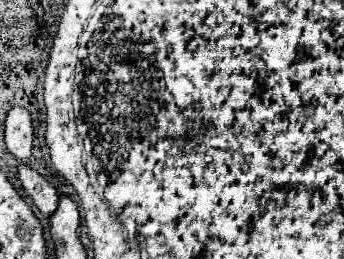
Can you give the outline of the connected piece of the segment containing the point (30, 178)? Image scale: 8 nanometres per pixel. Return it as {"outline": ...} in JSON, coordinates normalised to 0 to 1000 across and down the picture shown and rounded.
{"outline":[[[55,633],[49,687],[55,687],[61,718],[73,726],[73,741],[84,749],[84,764],[96,772],[96,788],[125,826],[137,826],[137,834],[154,826],[154,811],[166,803],[166,772],[172,772],[166,734],[119,672],[108,672],[90,641],[73,641],[73,633]]]}

